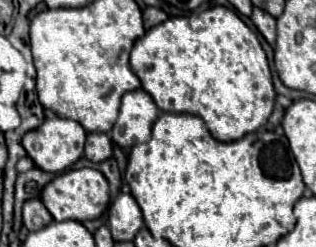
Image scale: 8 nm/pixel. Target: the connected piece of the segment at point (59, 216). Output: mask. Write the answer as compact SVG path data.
M70 169L60 173L56 179L52 179L40 193L40 199L44 201L46 209L52 213L54 221L88 221L98 219L110 205L110 187L106 177L98 169Z

